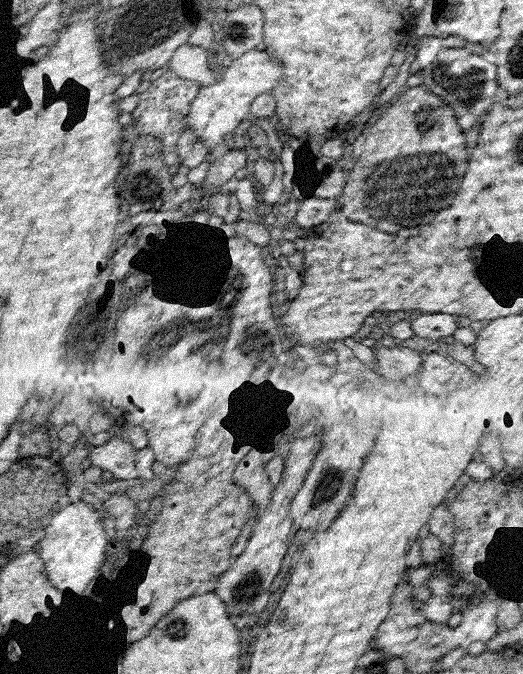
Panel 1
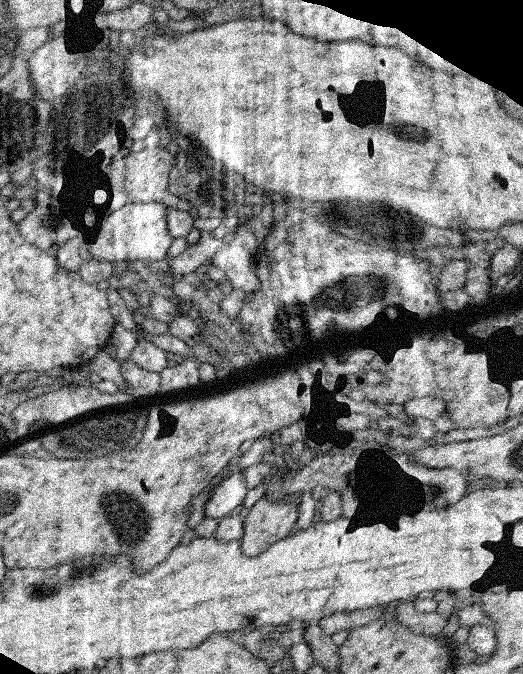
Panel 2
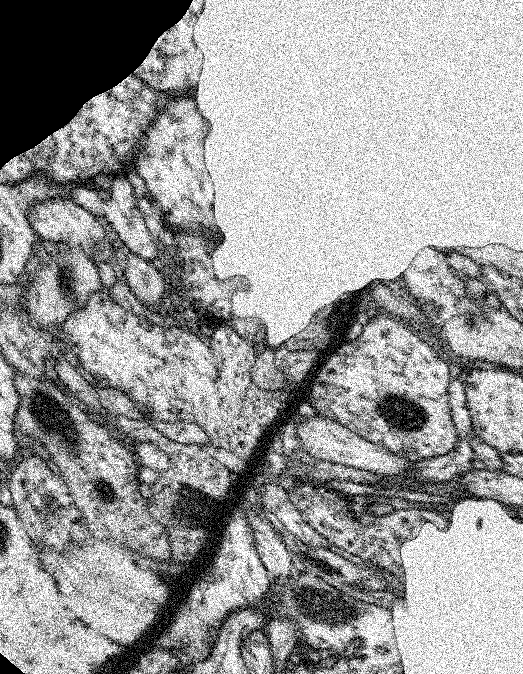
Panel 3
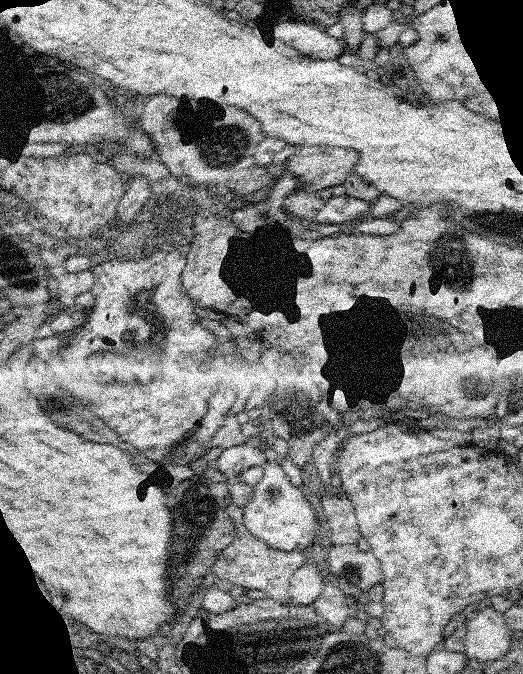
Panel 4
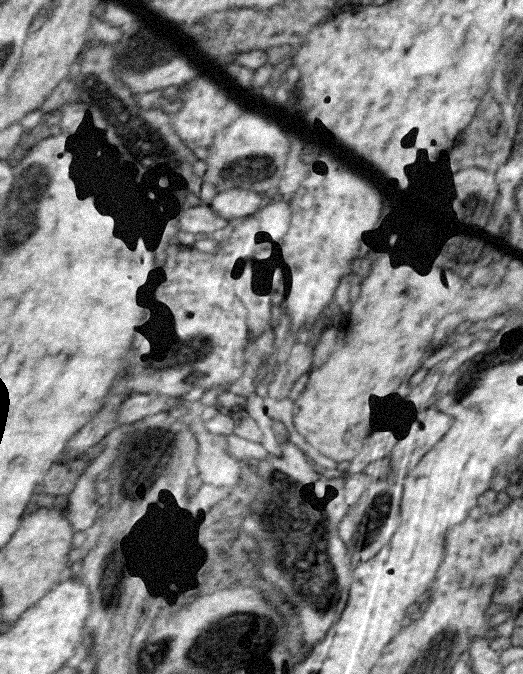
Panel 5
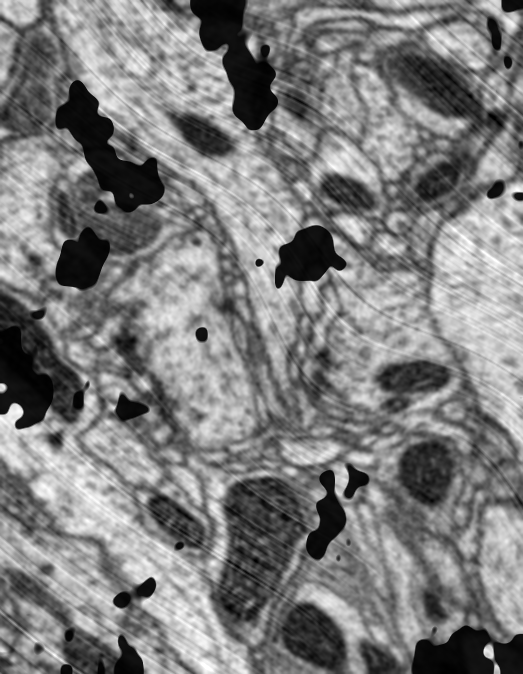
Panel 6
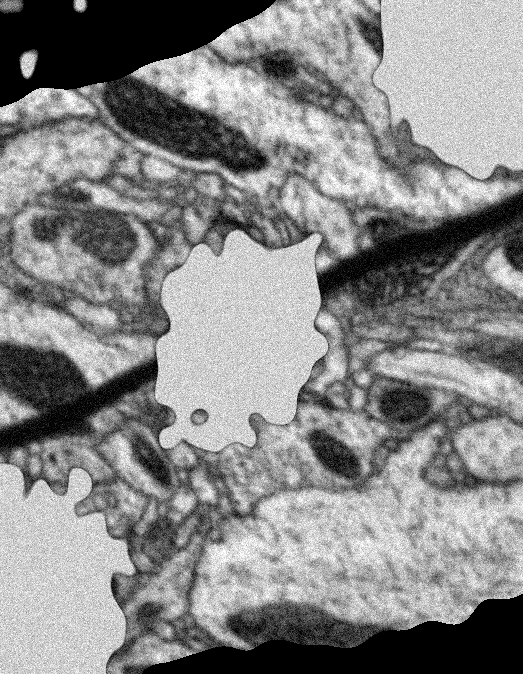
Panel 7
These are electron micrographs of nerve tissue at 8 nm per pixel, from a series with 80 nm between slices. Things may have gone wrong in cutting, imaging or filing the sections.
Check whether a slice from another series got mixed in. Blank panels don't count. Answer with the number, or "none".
3

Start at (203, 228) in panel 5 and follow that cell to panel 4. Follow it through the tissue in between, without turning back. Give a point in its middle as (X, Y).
(229, 462)

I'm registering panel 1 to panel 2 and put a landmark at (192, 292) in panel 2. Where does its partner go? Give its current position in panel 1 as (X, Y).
(243, 189)

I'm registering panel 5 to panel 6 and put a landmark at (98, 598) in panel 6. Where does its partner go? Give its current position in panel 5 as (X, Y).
(443, 580)

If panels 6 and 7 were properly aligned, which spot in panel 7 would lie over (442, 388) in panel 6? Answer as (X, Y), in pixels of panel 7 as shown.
(361, 461)

